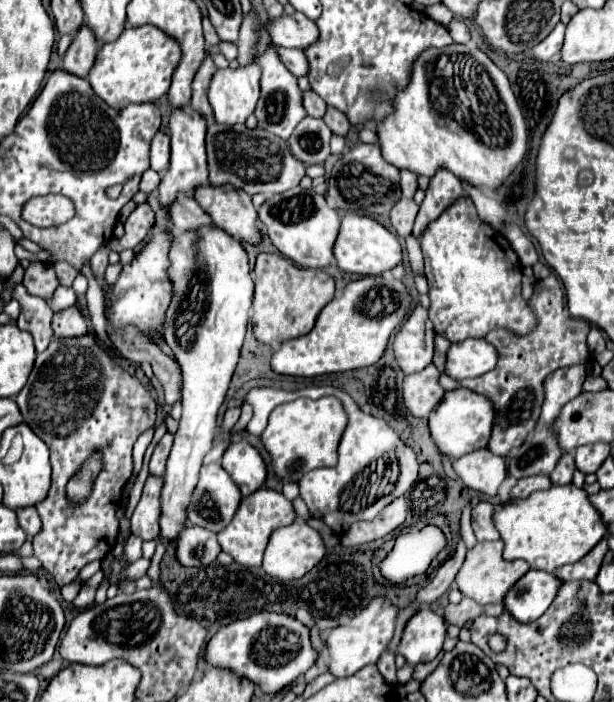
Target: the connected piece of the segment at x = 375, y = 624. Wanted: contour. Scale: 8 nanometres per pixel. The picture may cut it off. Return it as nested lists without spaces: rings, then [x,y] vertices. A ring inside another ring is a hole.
[[[374,598],[360,614],[356,614],[350,620],[350,624],[334,628],[328,634],[328,640],[326,640],[326,648],[328,648],[328,654],[330,654],[328,672],[334,678],[348,678],[348,676],[356,674],[360,668],[364,668],[368,664],[376,664],[380,654],[384,652],[384,648],[392,640],[396,614],[398,614],[398,608],[392,606],[388,600]]]

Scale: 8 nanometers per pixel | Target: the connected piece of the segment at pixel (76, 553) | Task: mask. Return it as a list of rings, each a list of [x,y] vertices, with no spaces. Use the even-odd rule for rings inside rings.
[[[84,334],[84,336],[80,336],[80,338],[52,338],[50,346],[48,346],[42,354],[36,356],[32,374],[30,374],[30,378],[28,378],[28,382],[26,382],[26,386],[24,386],[24,390],[20,390],[20,394],[16,394],[16,404],[18,404],[18,408],[20,408],[22,416],[24,416],[24,422],[26,422],[26,424],[32,428],[32,432],[38,434],[38,436],[46,442],[46,446],[50,448],[50,462],[52,462],[52,486],[50,486],[50,492],[48,492],[46,500],[42,500],[42,502],[36,506],[36,510],[38,510],[38,514],[40,514],[40,518],[42,518],[42,532],[34,538],[34,556],[36,556],[36,558],[44,564],[44,568],[54,576],[54,580],[56,580],[58,586],[66,586],[66,584],[70,584],[70,582],[78,576],[78,572],[80,572],[88,562],[104,558],[104,556],[114,548],[116,536],[118,536],[116,510],[120,508],[122,488],[124,488],[124,484],[128,482],[128,478],[132,476],[132,446],[134,446],[136,438],[138,438],[144,430],[148,430],[150,426],[154,426],[154,422],[156,422],[156,406],[158,406],[158,404],[156,404],[156,400],[150,396],[150,392],[144,388],[144,384],[142,384],[134,374],[130,374],[130,372],[118,362],[118,358],[114,356],[114,352],[112,352],[110,348],[102,346],[102,344],[96,340],[94,334]],[[98,446],[106,450],[106,466],[104,466],[102,474],[98,476],[98,480],[96,480],[96,484],[94,484],[92,496],[90,496],[82,506],[72,508],[72,506],[68,506],[68,500],[66,500],[66,484],[68,484],[68,480],[72,478],[72,474],[80,468],[80,464],[88,458],[88,454],[90,454],[94,448],[98,448]]]

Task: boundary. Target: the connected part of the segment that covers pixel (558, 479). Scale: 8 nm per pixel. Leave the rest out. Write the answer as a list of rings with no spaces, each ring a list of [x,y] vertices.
[[[564,452],[560,456],[560,462],[556,464],[556,470],[552,470],[550,478],[552,478],[554,484],[570,484],[574,470],[576,470],[576,466],[574,466],[574,454],[572,452]]]

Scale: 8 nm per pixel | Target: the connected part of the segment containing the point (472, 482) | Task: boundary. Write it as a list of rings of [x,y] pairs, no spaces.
[[[480,448],[472,454],[456,458],[454,470],[468,488],[484,492],[488,496],[496,496],[500,484],[506,478],[504,458],[494,456],[488,448]]]

